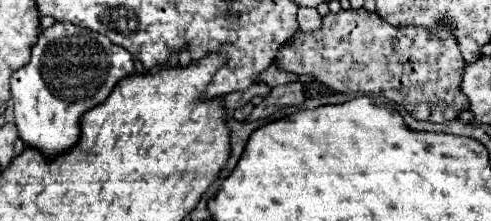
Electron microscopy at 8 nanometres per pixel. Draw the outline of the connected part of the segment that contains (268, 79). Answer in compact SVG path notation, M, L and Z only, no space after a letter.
M271 64L271 68L261 74L261 80L265 80L267 86L275 88L275 86L281 86L281 84L287 84L287 82L295 82L297 76L295 74L289 74L289 72L285 74L285 70L281 70L275 64Z

